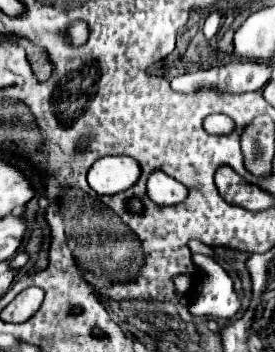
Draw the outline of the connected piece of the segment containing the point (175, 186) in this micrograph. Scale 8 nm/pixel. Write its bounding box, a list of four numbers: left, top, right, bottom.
[148,171,188,205]

